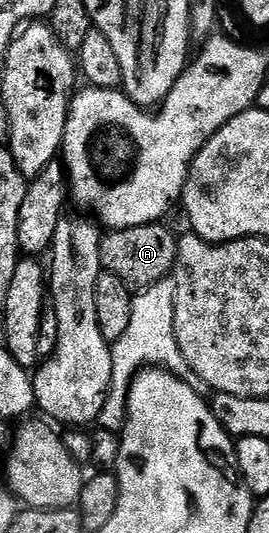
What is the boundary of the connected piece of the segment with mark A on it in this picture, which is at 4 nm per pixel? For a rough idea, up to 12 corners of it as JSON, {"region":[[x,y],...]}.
{"region":[[163,223],[104,232],[104,270],[132,291],[170,278],[179,242]]}

